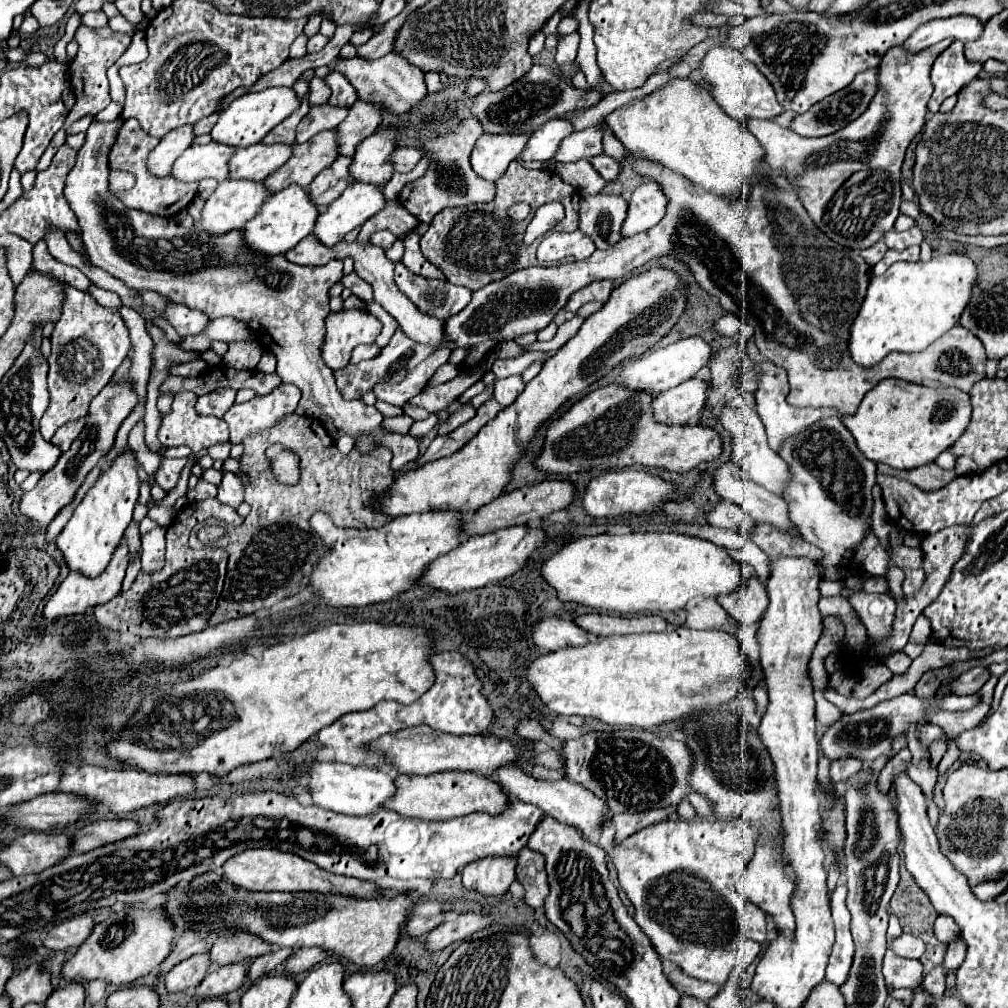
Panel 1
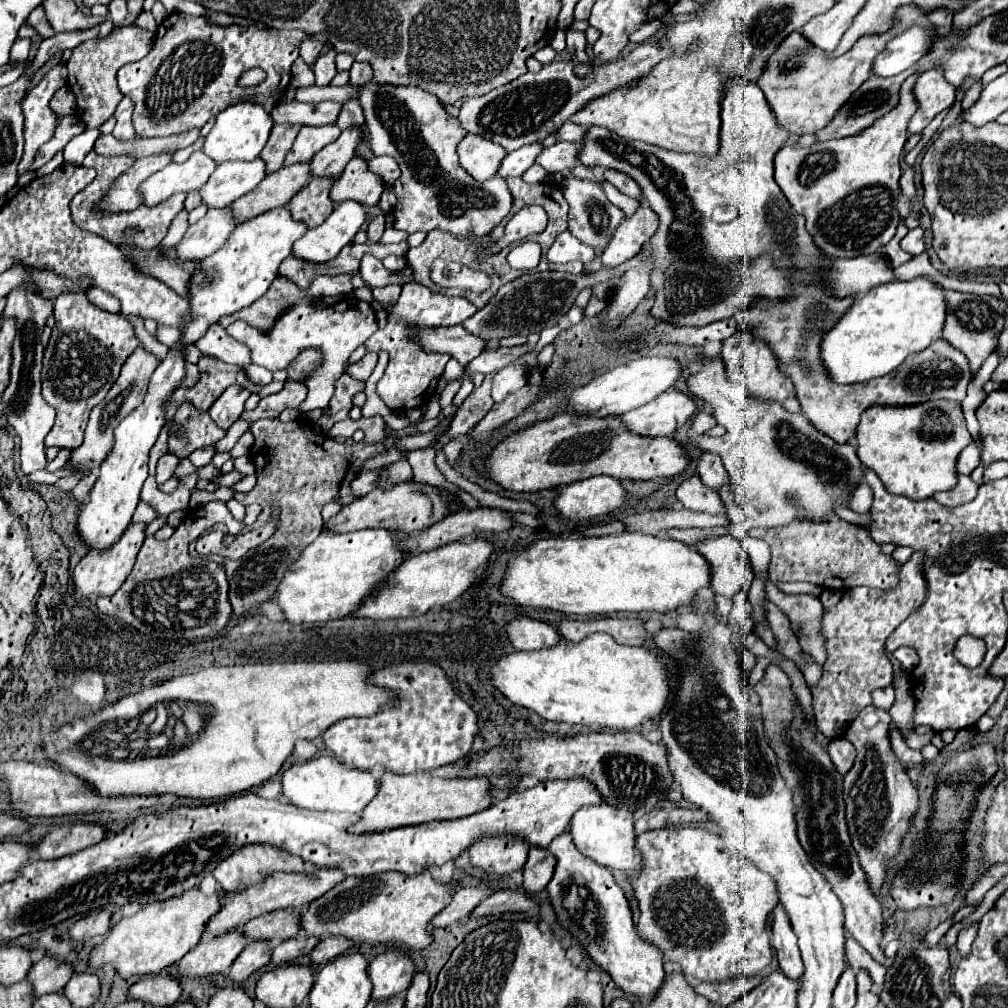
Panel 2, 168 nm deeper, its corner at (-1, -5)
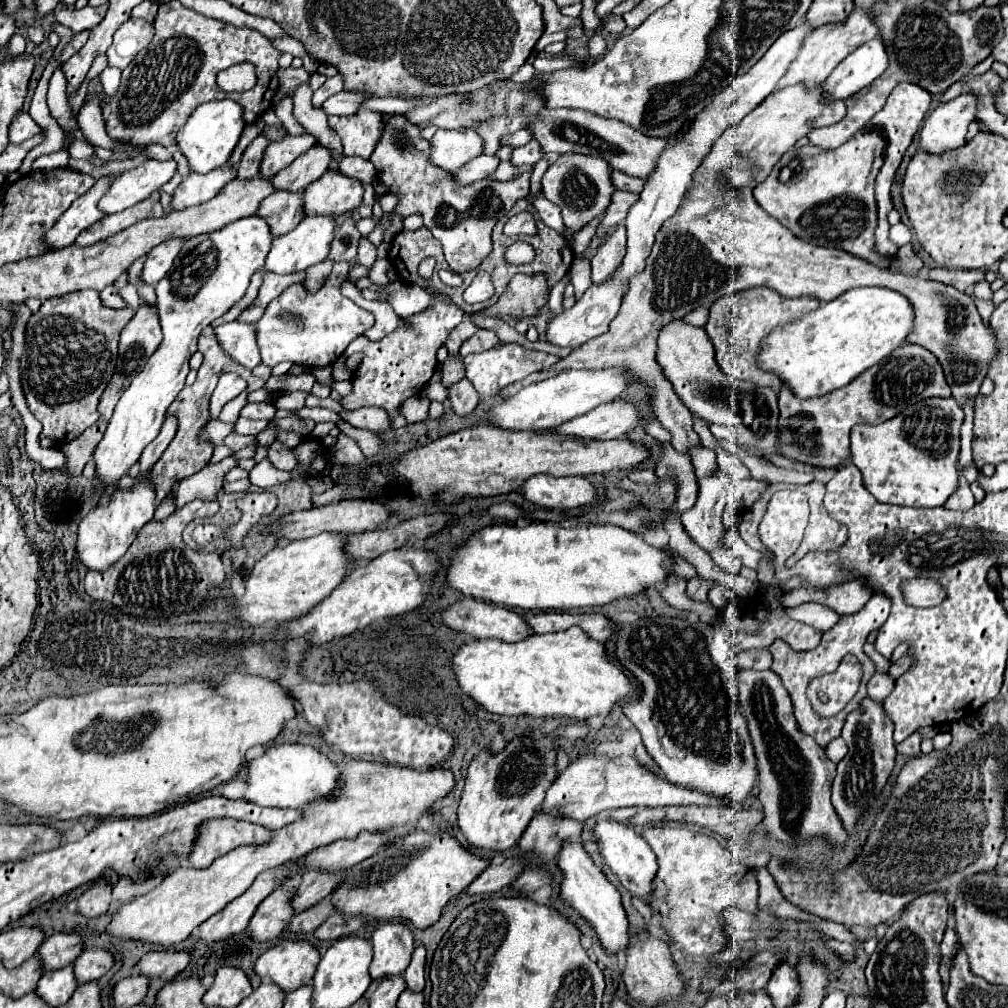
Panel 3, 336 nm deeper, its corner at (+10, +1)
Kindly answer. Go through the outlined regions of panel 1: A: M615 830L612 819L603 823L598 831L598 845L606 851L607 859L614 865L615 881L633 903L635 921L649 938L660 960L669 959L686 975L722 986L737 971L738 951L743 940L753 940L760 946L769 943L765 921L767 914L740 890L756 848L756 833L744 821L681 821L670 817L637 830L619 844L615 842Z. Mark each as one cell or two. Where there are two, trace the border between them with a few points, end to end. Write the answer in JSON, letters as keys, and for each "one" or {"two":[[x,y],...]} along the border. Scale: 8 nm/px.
{"A":"one"}

